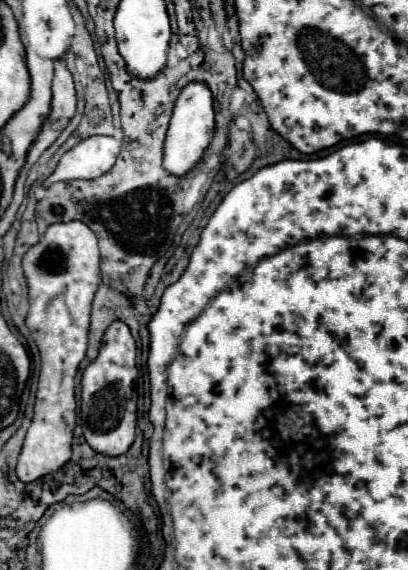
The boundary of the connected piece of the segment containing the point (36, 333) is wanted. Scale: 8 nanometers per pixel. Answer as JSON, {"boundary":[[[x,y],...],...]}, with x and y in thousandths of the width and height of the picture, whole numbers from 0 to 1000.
{"boundary":[[[189,386],[120,396],[105,418],[86,432],[76,432],[66,446],[56,449],[56,474],[71,498],[71,551],[61,558],[61,568],[76,579],[76,589],[100,621],[100,656],[96,656],[81,740],[66,754],[56,789],[42,807],[42,835],[51,846],[86,846],[105,839],[110,832],[140,828],[174,804],[174,775],[179,775],[179,754],[184,754],[184,733],[189,733],[184,730],[184,716],[189,716],[184,656],[213,618],[223,530],[248,498],[243,463],[248,463],[248,449],[238,435],[238,414],[208,389],[189,389]]]}

